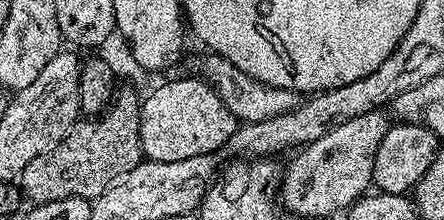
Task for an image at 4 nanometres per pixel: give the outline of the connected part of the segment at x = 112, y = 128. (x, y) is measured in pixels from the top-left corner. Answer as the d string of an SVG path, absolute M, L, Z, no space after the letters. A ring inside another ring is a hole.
M122 86L119 94L109 104L109 108L97 118L85 117L77 122L67 133L63 143L55 145L47 153L35 157L35 161L27 161L27 165L19 176L19 186L30 204L50 203L64 199L98 199L107 188L123 173L131 173L135 165L143 161L141 138L139 137L139 121L141 120L141 99L131 88Z

